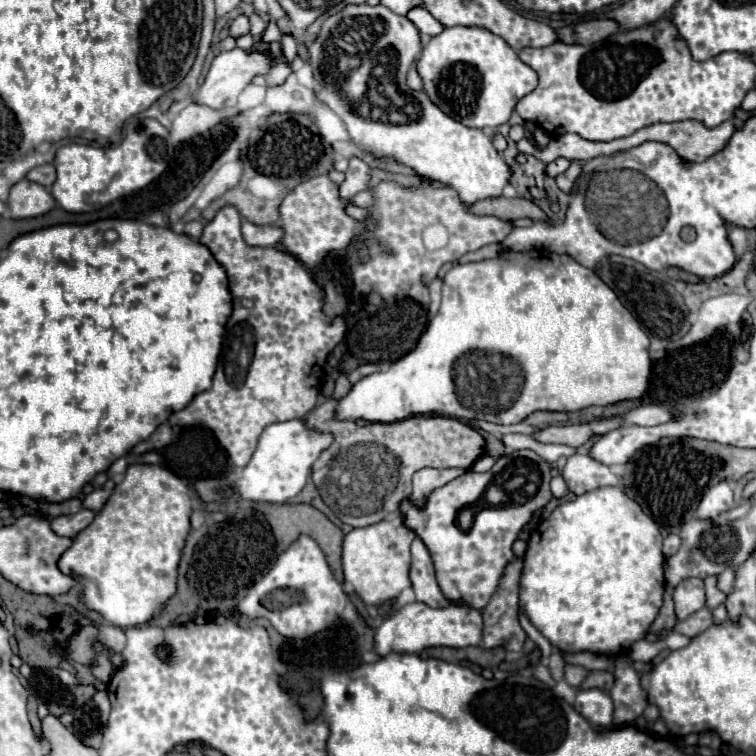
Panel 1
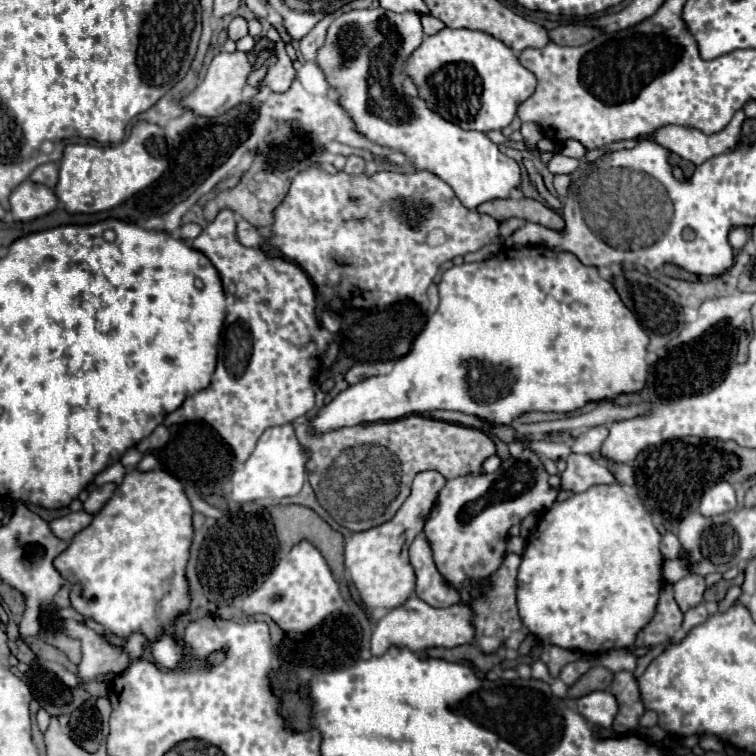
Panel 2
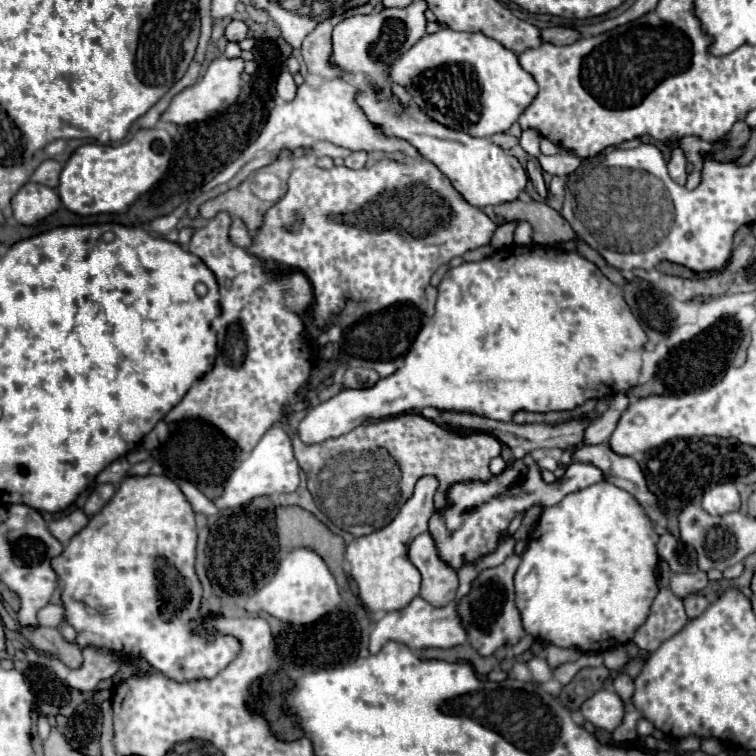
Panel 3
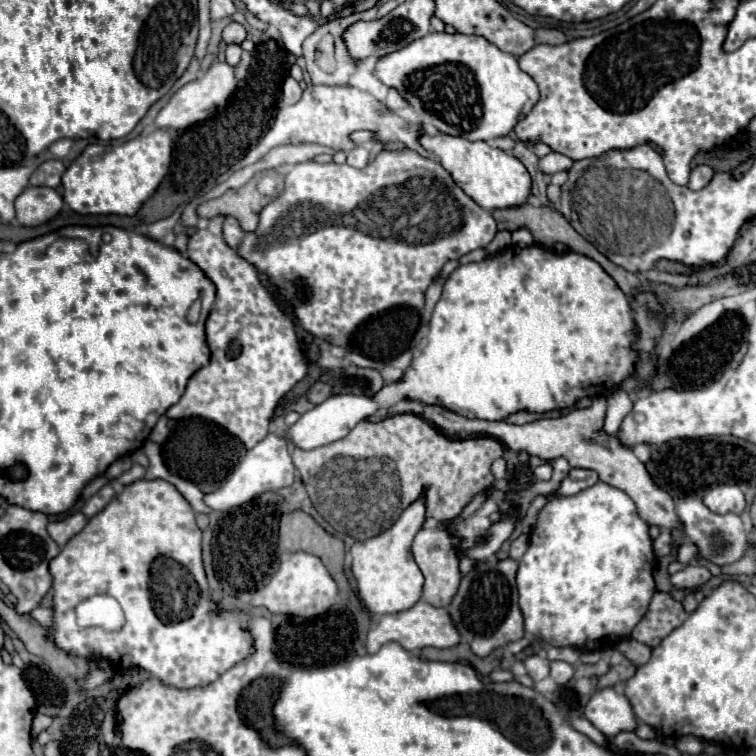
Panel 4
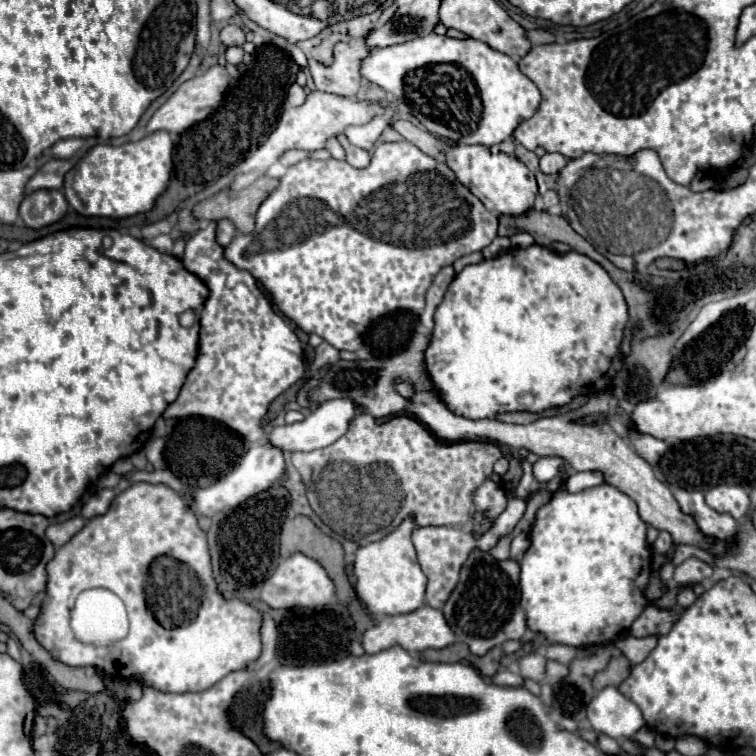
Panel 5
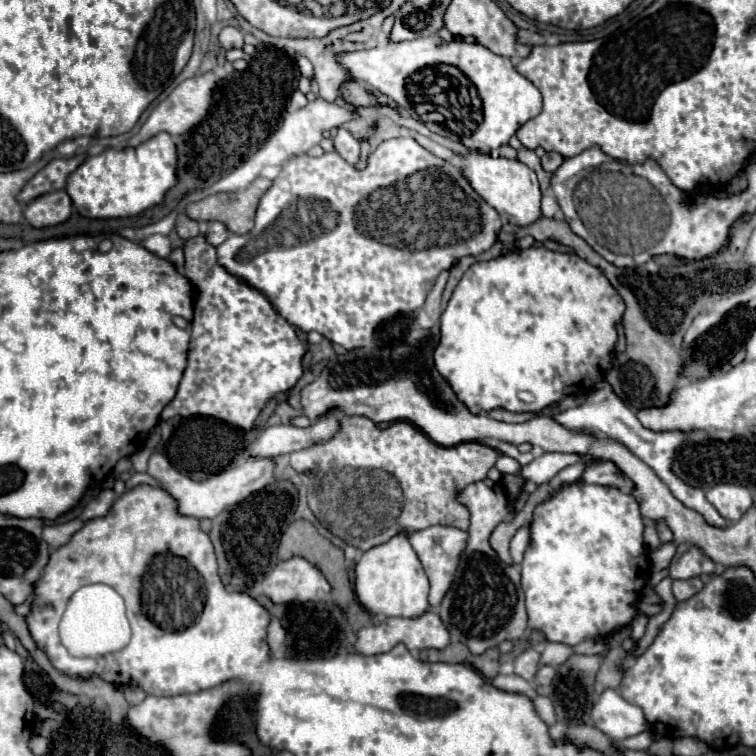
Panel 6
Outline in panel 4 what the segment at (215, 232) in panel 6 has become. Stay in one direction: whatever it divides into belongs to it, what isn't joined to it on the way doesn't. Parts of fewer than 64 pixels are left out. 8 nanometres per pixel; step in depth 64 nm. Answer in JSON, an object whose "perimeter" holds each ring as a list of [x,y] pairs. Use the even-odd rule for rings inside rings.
{"perimeter":[[[228,216],[226,222],[224,222],[224,240],[226,240],[226,244],[232,246],[232,248],[236,248],[236,246],[242,244],[242,238],[244,238],[244,230],[240,228],[238,220],[232,218],[232,216]]]}

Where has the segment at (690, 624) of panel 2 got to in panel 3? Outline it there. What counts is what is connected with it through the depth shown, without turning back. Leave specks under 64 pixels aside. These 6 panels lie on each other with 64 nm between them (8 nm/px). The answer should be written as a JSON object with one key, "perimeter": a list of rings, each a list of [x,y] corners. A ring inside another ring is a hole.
{"perimeter":[[[696,594],[696,596],[690,596],[684,600],[684,608],[686,608],[688,620],[694,620],[704,614],[704,610],[708,608],[708,600],[702,594]]]}

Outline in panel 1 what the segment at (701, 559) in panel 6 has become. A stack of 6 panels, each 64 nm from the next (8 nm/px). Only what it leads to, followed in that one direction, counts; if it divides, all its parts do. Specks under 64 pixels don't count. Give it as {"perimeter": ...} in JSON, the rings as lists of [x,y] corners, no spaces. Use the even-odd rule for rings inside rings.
{"perimeter":[[[686,578],[674,590],[674,606],[676,606],[676,620],[682,622],[690,614],[704,608],[706,594],[704,594],[704,580],[702,578]]]}

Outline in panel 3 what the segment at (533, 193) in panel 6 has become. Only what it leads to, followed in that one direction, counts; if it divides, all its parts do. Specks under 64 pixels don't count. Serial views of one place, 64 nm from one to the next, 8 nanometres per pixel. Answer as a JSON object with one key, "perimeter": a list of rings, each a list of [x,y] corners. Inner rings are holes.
{"perimeter":[[[370,86],[358,90],[356,94],[356,104],[362,108],[368,122],[378,126],[386,136],[400,138],[412,144],[418,150],[420,158],[432,162],[452,182],[452,186],[468,204],[476,208],[484,208],[488,204],[502,204],[516,200],[518,194],[524,190],[528,176],[522,164],[514,156],[504,152],[500,146],[492,144],[488,138],[470,136],[466,132],[452,130],[432,120],[414,104],[412,104],[412,118],[406,120],[404,112],[400,112],[400,108],[394,110],[390,102],[392,100],[388,96],[378,96],[376,90]]]}

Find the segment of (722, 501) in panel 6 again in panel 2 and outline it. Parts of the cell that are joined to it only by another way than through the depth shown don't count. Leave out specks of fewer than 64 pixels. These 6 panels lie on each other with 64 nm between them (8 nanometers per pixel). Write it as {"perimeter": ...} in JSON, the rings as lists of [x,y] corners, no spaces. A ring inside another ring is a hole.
{"perimeter":[[[718,482],[716,486],[712,486],[700,502],[698,512],[702,516],[718,516],[724,512],[730,512],[736,508],[736,494],[734,488],[728,482]]]}

